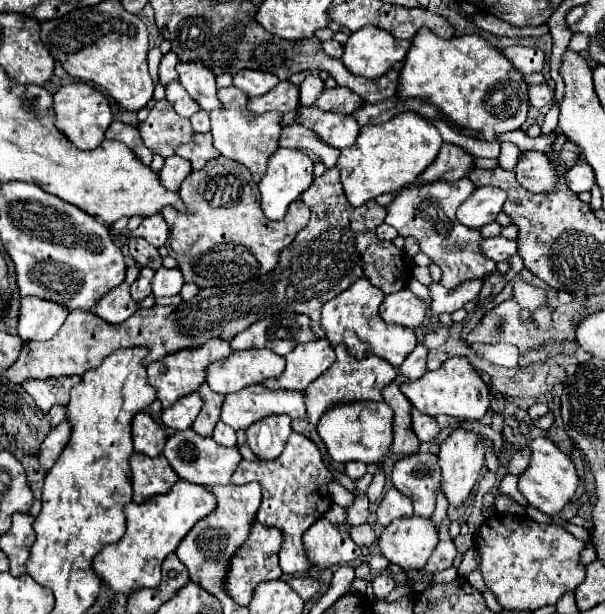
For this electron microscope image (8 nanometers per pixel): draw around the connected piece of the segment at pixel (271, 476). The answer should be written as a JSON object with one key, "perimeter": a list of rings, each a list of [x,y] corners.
{"perimeter":[[[298,432],[290,434],[284,452],[276,460],[242,460],[232,474],[232,484],[258,482],[262,486],[262,506],[256,514],[256,520],[282,530],[284,542],[280,548],[280,568],[284,574],[308,572],[312,568],[312,562],[308,560],[302,546],[302,536],[332,506],[332,496],[328,492],[328,482],[332,480],[336,478],[324,466],[322,454],[316,444]]]}

